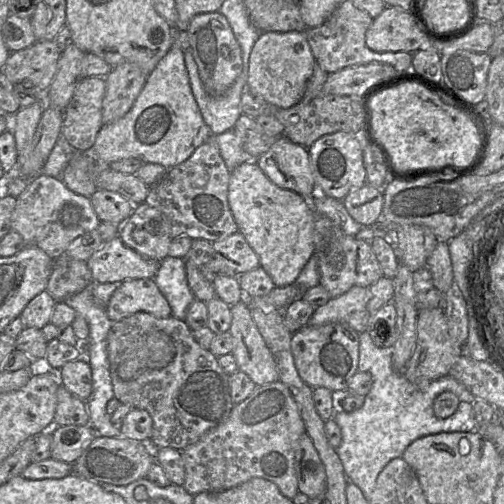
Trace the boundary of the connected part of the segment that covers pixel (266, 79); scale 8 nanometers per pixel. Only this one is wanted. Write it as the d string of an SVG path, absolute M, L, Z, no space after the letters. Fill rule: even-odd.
M265 32L255 42L249 59L247 89L256 97L277 107L288 109L304 96L313 74L315 59L305 32Z

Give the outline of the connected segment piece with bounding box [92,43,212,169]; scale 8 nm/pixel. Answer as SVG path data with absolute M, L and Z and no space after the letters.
M174 43L148 75L130 111L121 119L102 126L96 137L92 153L107 165L126 158L138 158L143 163L157 163L170 169L187 160L199 146L209 139L212 139L212 133L193 95L185 66L184 50Z

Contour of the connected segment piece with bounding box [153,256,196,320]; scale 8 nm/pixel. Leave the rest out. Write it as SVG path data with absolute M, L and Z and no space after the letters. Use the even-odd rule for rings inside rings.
M167 256L159 263L153 279L167 299L172 316L184 320L188 307L196 299L188 285L185 258Z

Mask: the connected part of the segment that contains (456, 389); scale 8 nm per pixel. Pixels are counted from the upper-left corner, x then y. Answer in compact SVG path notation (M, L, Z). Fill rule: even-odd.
M368 332L359 333L357 371L371 374L372 387L359 409L353 412L337 409L330 418L341 430L342 440L336 448L336 453L343 465L345 475L350 482L360 488L368 502L380 472L391 460L402 458L405 449L413 441L431 434L476 430L473 413L473 403L476 398L463 384L448 374L432 380L426 387L418 387L409 382L403 372L398 372L392 367L392 352L393 346L377 347ZM445 391L454 393L460 403L454 414L439 419L434 415L433 402Z

